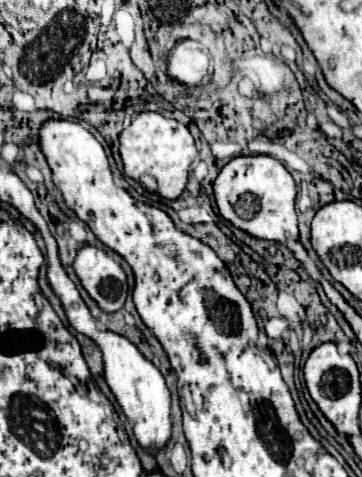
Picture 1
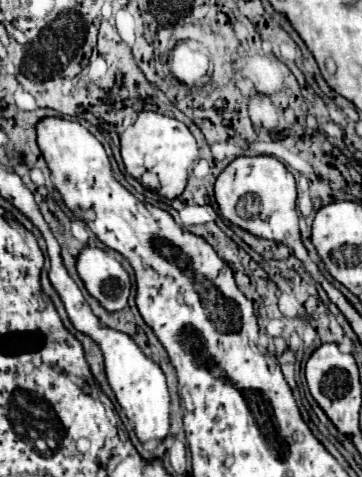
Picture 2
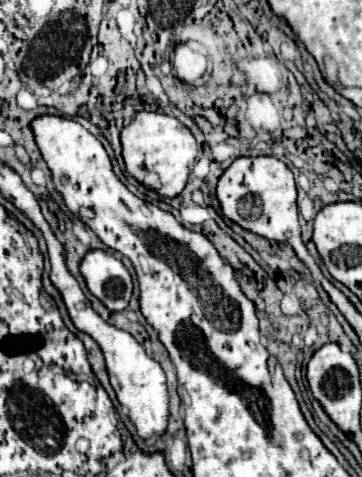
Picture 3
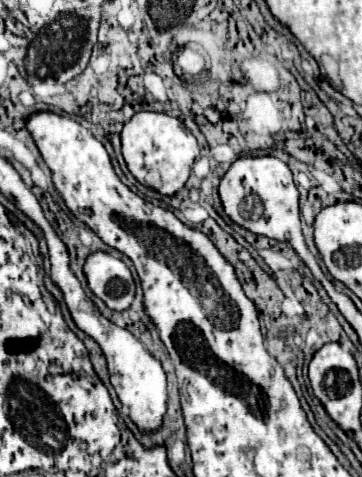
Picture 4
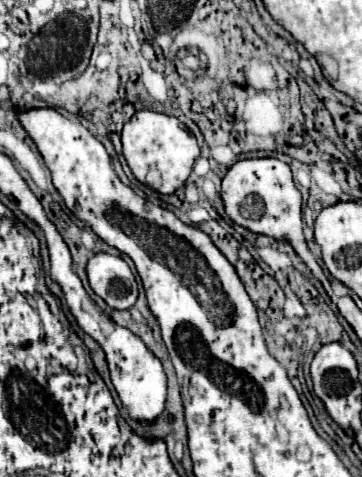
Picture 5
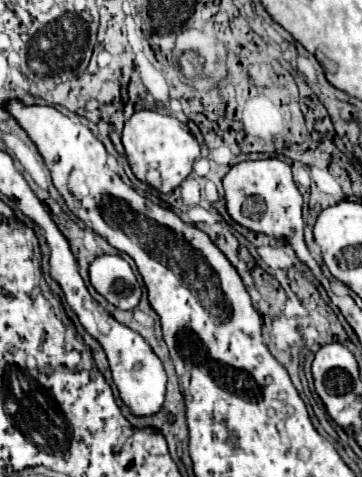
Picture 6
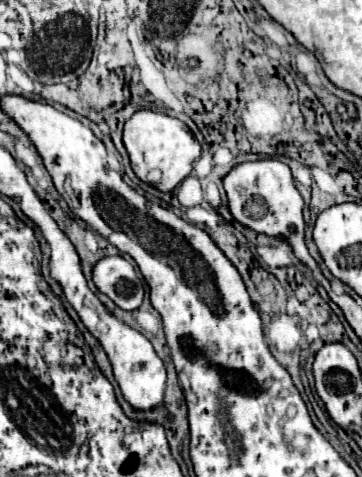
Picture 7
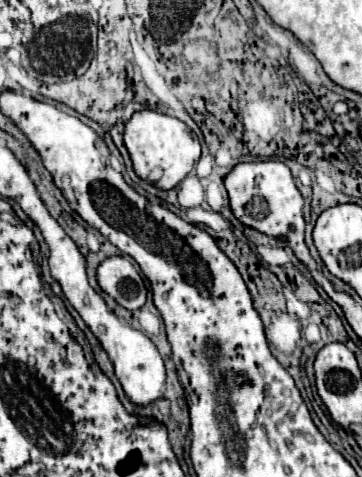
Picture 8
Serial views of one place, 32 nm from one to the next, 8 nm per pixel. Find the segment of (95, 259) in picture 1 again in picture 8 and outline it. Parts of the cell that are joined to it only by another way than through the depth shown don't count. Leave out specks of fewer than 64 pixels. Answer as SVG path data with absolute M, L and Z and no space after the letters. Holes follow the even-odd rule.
M110 256L96 268L100 288L112 296L122 308L138 310L146 302L146 286L134 264L124 256Z

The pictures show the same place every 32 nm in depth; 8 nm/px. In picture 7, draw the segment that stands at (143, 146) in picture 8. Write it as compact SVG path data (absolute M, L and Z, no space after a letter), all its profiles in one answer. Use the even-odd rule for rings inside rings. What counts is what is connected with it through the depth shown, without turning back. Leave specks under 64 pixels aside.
M140 110L134 112L132 118L124 126L124 146L130 156L130 164L134 174L144 182L150 170L160 170L162 180L158 184L160 192L172 192L190 172L196 158L201 156L201 145L190 132L190 128L180 122L178 118L172 118L168 114L152 112L152 110Z

